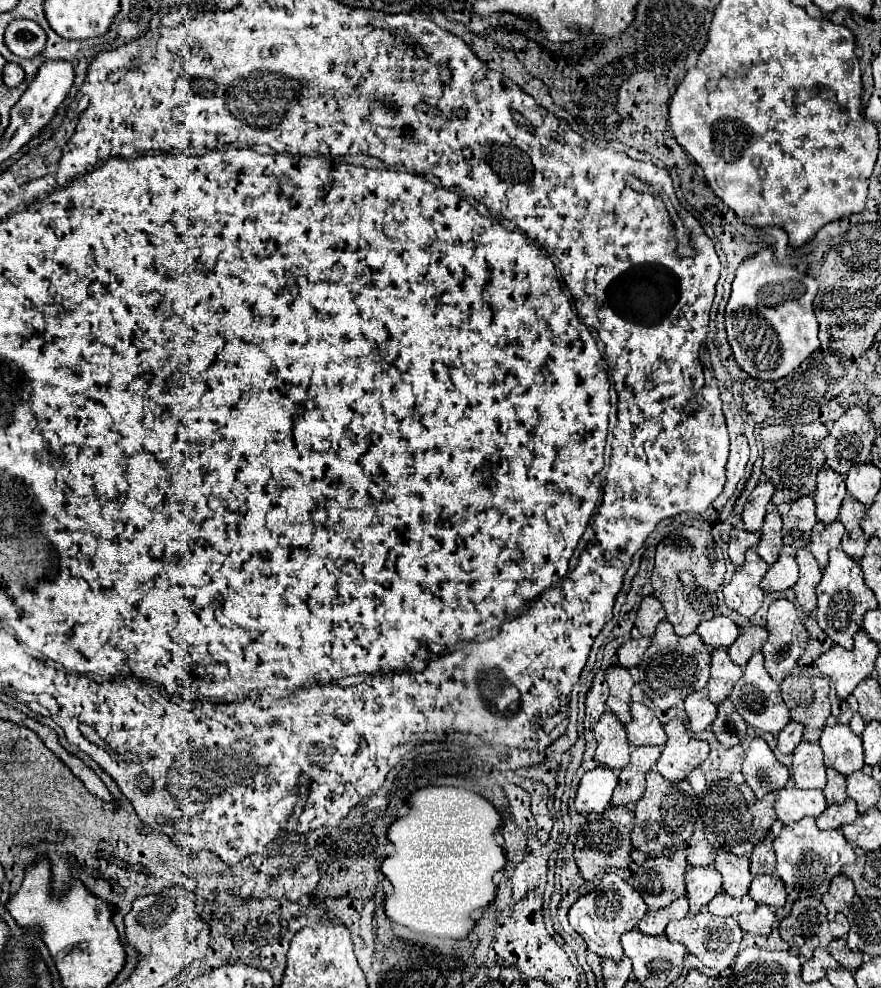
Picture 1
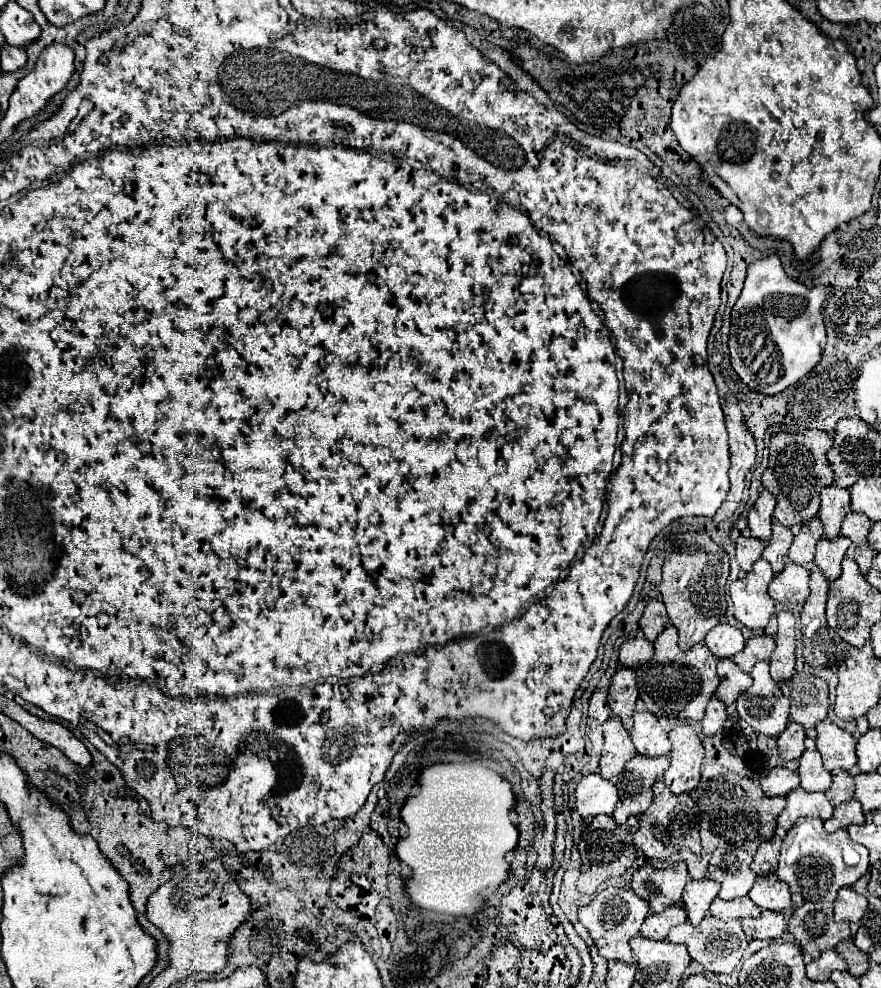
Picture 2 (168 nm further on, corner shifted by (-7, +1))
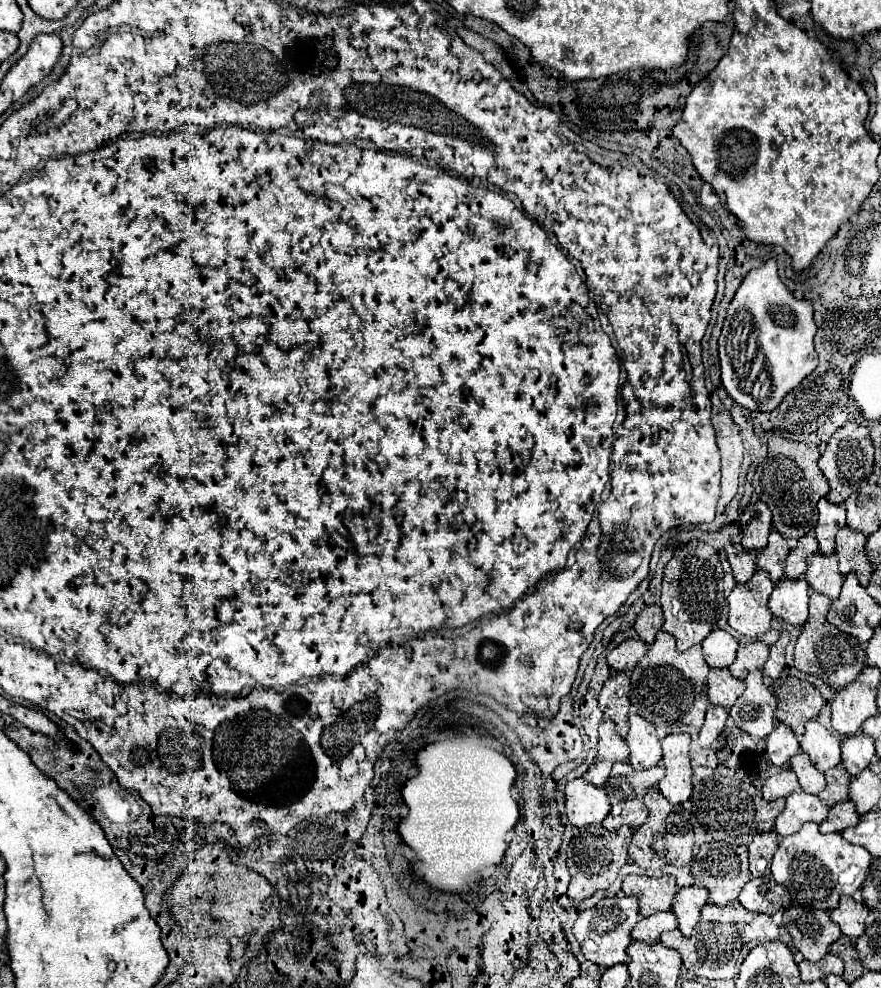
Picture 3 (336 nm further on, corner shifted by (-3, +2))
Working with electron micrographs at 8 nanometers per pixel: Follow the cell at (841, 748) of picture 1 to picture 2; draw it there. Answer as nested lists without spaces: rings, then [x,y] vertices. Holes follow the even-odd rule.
[[[833,722],[817,724],[817,750],[821,752],[823,766],[829,772],[835,768],[851,770],[857,766],[855,744],[857,738],[849,730],[843,730]]]

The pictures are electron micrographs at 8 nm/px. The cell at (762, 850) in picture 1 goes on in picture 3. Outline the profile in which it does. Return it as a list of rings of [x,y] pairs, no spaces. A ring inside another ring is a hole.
[[[775,831],[759,833],[749,843],[749,871],[753,877],[769,875],[769,863],[777,851]]]

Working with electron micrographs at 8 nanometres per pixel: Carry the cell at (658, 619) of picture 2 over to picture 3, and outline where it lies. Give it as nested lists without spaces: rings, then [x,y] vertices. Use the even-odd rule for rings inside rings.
[[[651,605],[651,607],[645,607],[637,619],[635,619],[635,625],[633,629],[639,633],[639,637],[651,645],[655,641],[655,635],[659,631],[663,631],[663,611],[659,605]]]

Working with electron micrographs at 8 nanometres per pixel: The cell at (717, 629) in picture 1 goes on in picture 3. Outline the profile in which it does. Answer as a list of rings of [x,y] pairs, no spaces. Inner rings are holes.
[[[715,629],[707,635],[707,639],[701,643],[703,657],[711,669],[723,669],[729,667],[735,661],[735,651],[739,647],[737,639],[729,635],[723,629]]]

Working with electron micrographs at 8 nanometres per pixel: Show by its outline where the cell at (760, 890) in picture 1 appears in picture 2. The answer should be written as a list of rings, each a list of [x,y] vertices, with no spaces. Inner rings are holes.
[[[775,874],[771,876],[757,876],[749,898],[759,906],[767,910],[787,910],[791,908],[791,892],[785,882],[781,882]]]

